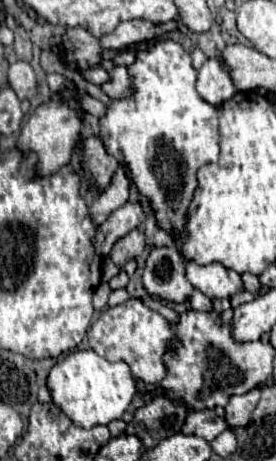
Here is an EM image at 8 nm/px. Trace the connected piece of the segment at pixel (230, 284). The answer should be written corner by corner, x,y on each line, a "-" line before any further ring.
186,262
186,276
192,286
206,294
210,300
232,298
244,290
242,276
230,268
224,268
222,264
198,266
196,262

